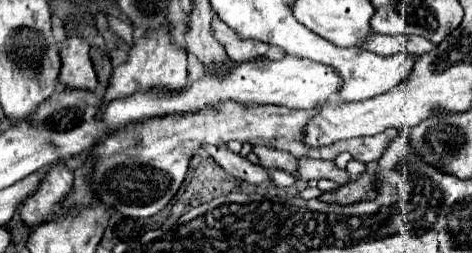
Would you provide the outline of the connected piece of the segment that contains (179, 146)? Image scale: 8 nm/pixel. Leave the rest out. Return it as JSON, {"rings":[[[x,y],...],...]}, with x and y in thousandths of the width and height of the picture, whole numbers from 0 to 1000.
{"rings":[[[475,399],[453,415],[453,431],[432,431],[419,447],[394,447],[377,462],[352,455],[314,470],[305,486],[280,486],[258,518],[229,534],[199,581],[195,605],[208,621],[199,660],[199,755],[229,818],[246,826],[263,858],[322,858],[369,779],[390,715],[407,605],[432,565],[470,573],[487,549],[504,549],[534,573],[576,573],[585,589],[614,597],[627,621],[648,613],[657,628],[686,636],[703,636],[725,597],[737,597],[746,628],[763,644],[788,644],[801,636],[822,565],[843,542],[839,510],[818,510],[792,542],[758,542],[686,581],[657,581],[644,565],[644,510],[653,470],[674,439],[678,431],[606,431],[593,415],[521,423],[496,399]]]}

